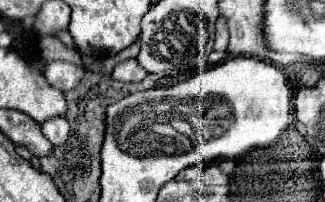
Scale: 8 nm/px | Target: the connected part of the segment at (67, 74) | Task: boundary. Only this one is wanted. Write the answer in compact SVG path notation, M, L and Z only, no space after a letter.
M53 61L45 65L45 79L57 87L59 91L69 91L73 87L77 87L77 83L83 79L85 69L77 67L73 63L65 63L65 61Z

